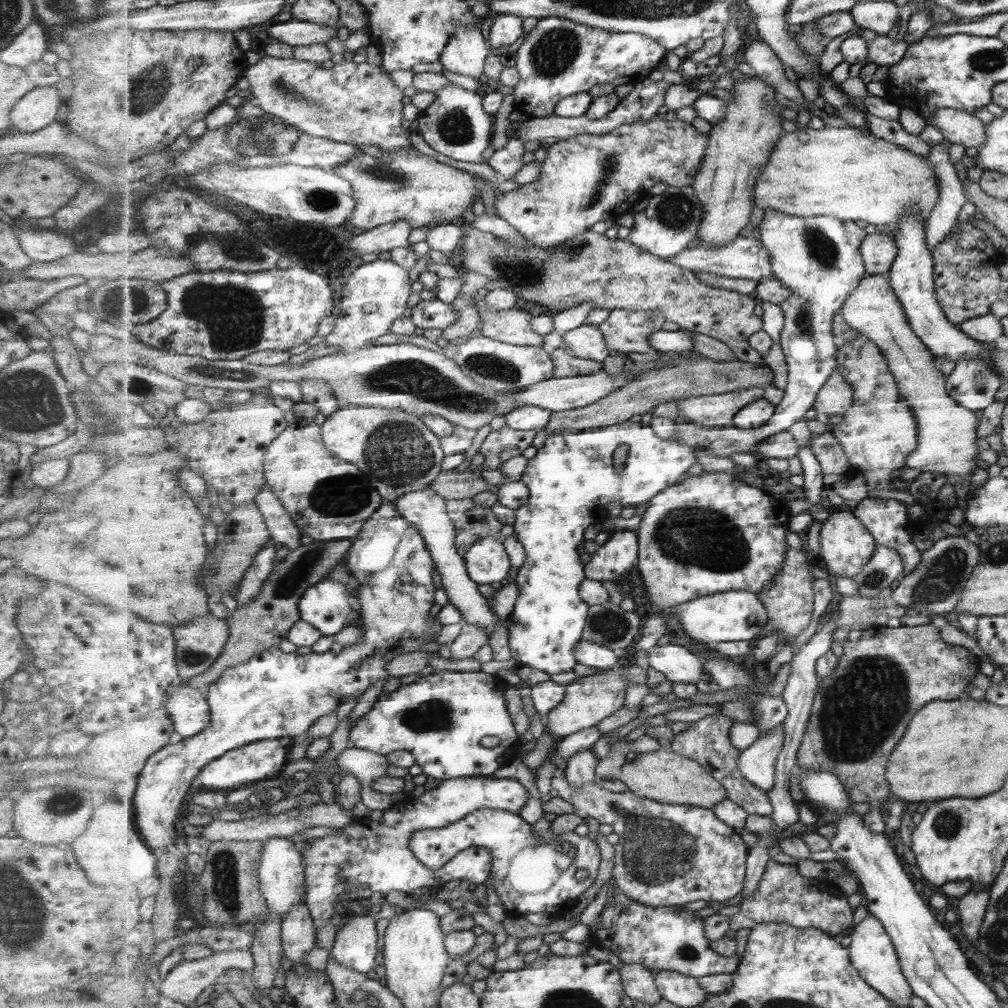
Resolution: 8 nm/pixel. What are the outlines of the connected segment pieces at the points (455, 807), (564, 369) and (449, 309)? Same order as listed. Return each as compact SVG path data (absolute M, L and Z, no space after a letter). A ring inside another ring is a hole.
M465 777L443 780L431 789L424 790L423 794L417 798L406 795L402 800L399 797L391 810L384 812L380 821L369 818L355 819L353 823L342 829L342 833L331 834L324 837L314 838L310 843L299 844L299 849L303 853L303 862L306 865L306 898L305 903L309 907L311 917L315 919L317 928L327 925L333 915L337 905L346 905L350 897L360 888L368 887L372 892L378 892L384 897L389 892L402 892L407 895L416 895L426 891L438 891L445 887L445 884L455 880L463 880L476 885L484 884L491 876L493 864L493 854L488 848L471 847L463 850L454 856L445 866L439 870L429 869L429 867L417 858L414 850L410 847L412 836L418 830L437 829L449 826L455 821L459 822L468 814L476 810L485 808L495 808L497 810L509 810L515 814L520 814L527 806L529 790L513 778L494 777Z
M563 346L551 351L551 360L555 364L554 378L571 377L571 375L589 375L604 368L604 362L579 358L567 352Z
M439 299L422 300L411 309L410 316L419 330L440 328L444 331L453 326L459 318L452 303L446 304Z

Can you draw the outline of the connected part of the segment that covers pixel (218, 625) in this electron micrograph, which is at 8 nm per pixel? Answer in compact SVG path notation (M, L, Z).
M213 615L199 616L173 627L178 649L178 672L187 682L206 673L223 654L229 626Z

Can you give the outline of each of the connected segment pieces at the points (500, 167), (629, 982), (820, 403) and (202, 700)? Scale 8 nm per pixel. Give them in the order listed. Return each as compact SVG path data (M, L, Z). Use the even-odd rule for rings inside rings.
M520 138L509 139L504 147L494 151L487 163L497 172L497 175L502 179L514 180L517 173L526 165L523 164L525 158L525 141Z
M624 964L619 968L626 987L626 994L634 1001L640 1000L655 1007L657 1002L664 999L656 983L654 973L642 964Z
M835 371L819 392L814 410L826 415L847 413L853 407L853 388L841 371Z
M183 684L164 703L164 716L173 719L174 727L183 739L201 734L212 721L206 693Z

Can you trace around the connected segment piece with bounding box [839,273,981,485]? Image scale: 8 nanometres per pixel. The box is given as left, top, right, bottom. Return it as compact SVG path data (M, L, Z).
M889 273L866 275L839 313L851 328L881 347L890 363L890 371L897 378L903 399L915 412L915 419L919 422L919 446L907 458L906 467L923 473L943 474L952 485L971 479L981 465L977 461L981 454L977 444L979 418L975 411L960 406L947 392L948 376L939 370L929 347L911 326L905 307L891 286Z

